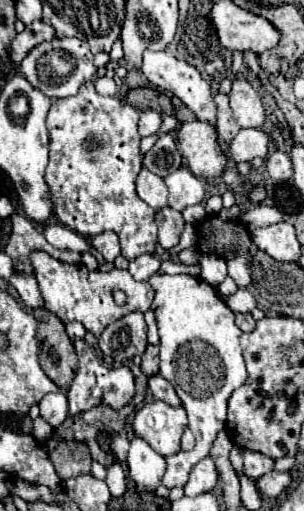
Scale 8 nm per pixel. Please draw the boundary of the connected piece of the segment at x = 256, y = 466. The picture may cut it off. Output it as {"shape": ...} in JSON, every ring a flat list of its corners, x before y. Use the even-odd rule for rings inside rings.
{"shape":[[243,451,243,467,245,467,245,475,249,479,259,479,261,475,265,475,267,471,273,471,273,459,259,453,259,451]]}

